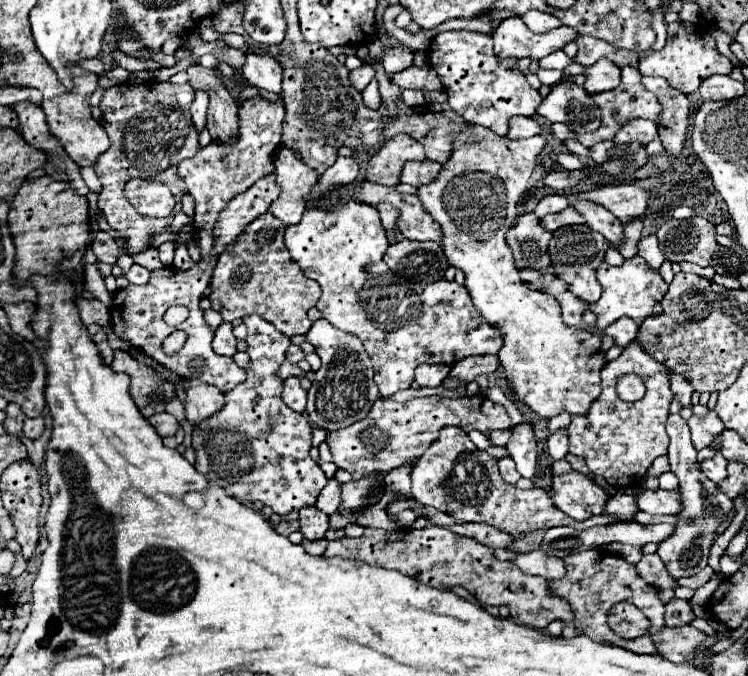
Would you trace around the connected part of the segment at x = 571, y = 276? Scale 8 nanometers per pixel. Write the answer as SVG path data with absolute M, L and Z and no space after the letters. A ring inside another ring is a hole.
M571 225L565 229L557 229L553 233L553 239L549 241L549 257L551 257L551 267L555 277L559 277L561 281L565 281L569 287L569 291L579 297L585 303L595 303L601 297L601 285L595 277L597 267L603 263L605 259L605 251L611 245L605 241L605 237L601 237L601 233L595 233L591 227L587 225Z

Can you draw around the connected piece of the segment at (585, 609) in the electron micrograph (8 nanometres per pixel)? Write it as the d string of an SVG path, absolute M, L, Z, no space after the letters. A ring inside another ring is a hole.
M585 551L585 553L571 553L569 557L563 559L565 561L565 577L561 579L553 579L549 581L549 591L555 597L565 599L571 605L571 611L575 615L575 625L565 625L563 627L563 637L571 639L577 635L587 635L593 641L605 641L605 643L613 643L619 647L625 647L633 653L657 653L651 633L657 633L665 623L663 623L663 603L657 597L657 589L653 585L649 585L645 579L641 579L635 571L635 565L627 563L623 557L607 553L607 551ZM615 603L631 603L635 607L639 607L647 619L651 621L651 627L647 631L647 637L637 637L637 639L621 639L619 635L615 635L609 629L607 623L607 615L611 611L611 607Z

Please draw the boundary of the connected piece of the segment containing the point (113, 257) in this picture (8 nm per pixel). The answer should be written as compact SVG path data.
M97 233L95 237L95 245L93 245L93 253L97 255L99 261L115 265L117 259L123 255L123 249L109 237L109 233Z

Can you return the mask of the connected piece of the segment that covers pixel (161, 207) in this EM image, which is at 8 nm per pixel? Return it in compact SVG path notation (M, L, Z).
M129 181L125 195L141 215L149 217L167 217L175 207L169 187L157 181Z

